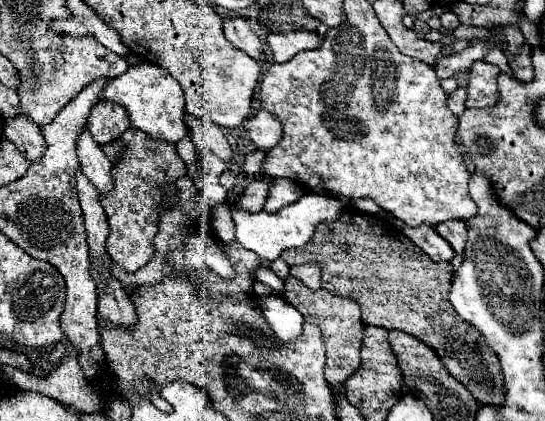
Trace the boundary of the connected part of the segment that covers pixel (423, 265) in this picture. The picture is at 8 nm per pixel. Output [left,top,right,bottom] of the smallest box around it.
[281,207,503,403]

